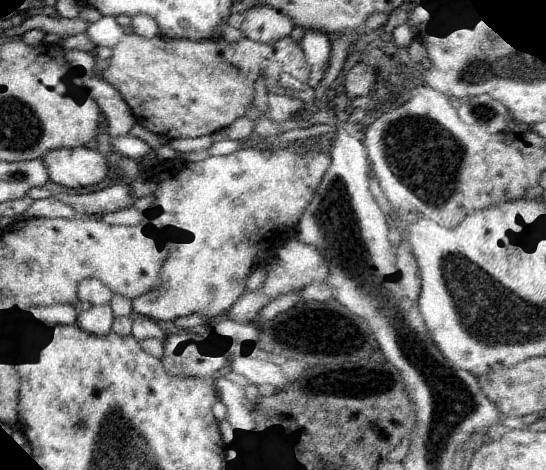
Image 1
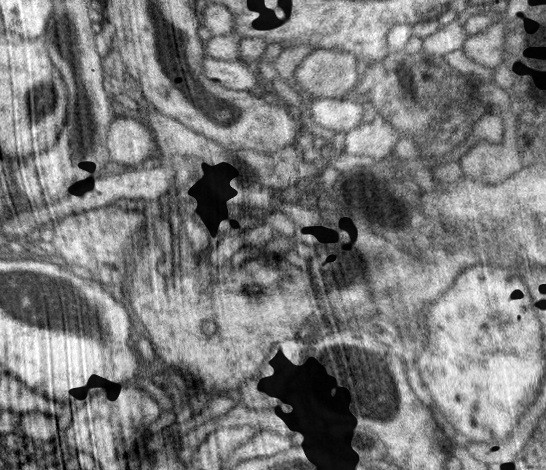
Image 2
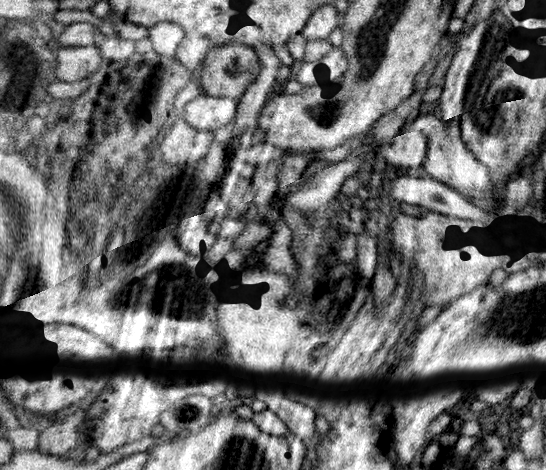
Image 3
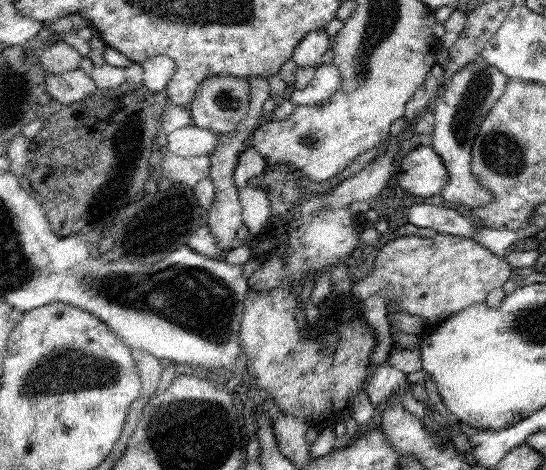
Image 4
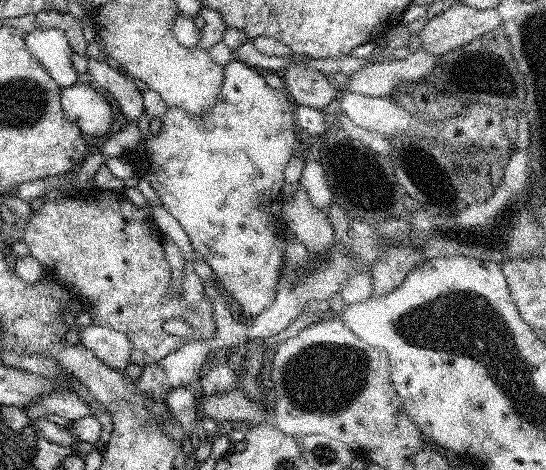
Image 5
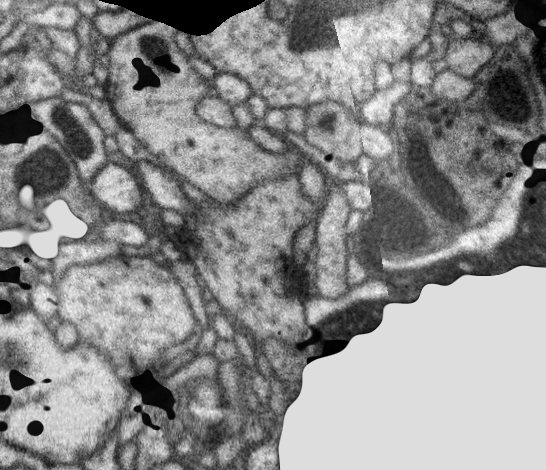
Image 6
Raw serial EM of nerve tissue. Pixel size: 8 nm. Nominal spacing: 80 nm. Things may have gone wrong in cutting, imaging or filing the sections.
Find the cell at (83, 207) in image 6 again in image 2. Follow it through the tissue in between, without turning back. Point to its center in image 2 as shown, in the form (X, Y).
(21, 105)

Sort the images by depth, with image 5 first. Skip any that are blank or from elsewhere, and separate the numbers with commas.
5, 1, 6, 4, 3, 2

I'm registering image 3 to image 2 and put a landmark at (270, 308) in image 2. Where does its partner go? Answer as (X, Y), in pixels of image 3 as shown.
(251, 324)

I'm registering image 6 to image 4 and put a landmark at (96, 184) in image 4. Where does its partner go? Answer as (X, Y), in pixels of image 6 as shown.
(445, 179)

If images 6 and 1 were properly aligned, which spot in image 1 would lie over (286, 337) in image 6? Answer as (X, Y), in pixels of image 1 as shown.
(296, 180)

